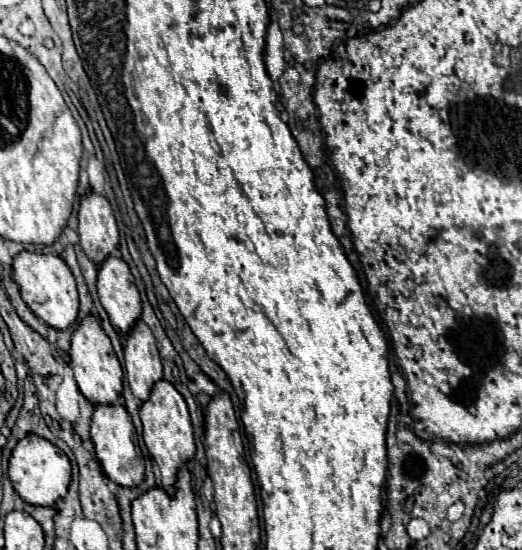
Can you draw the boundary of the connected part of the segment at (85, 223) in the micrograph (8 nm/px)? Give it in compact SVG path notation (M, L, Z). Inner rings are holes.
M88 191L80 197L78 235L84 253L96 265L100 265L118 247L116 219L104 195Z

